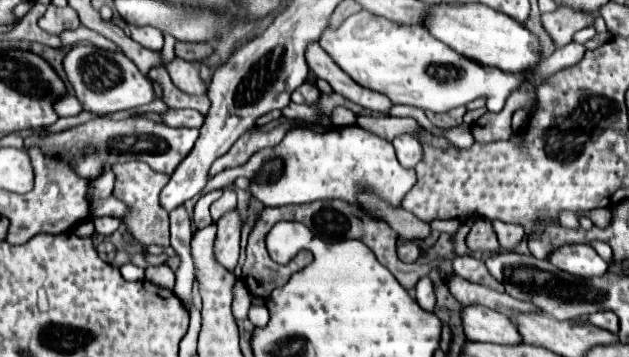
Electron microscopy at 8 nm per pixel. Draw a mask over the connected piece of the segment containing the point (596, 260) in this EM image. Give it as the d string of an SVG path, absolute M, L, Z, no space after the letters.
M564 244L550 252L548 262L578 278L602 276L608 270L608 264L588 244Z

